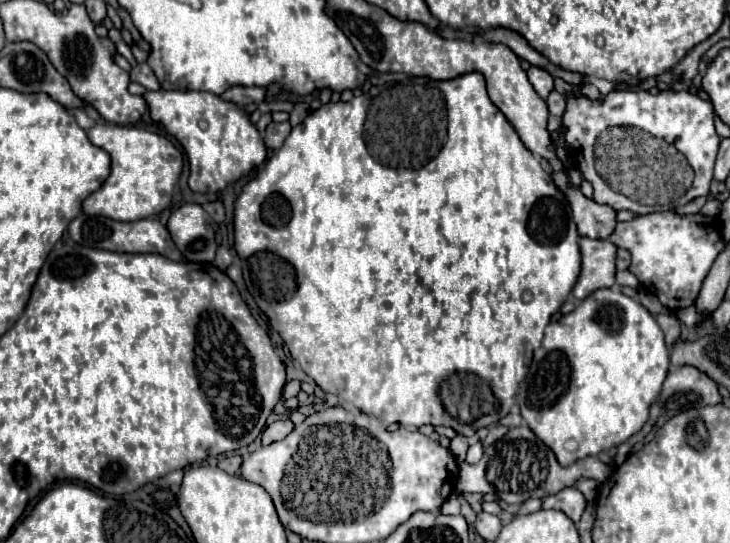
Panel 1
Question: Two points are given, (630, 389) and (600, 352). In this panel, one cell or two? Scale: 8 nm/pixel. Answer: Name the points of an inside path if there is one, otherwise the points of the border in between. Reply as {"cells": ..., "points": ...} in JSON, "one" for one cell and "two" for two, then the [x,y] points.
{"cells":"one","points":[[618,371]]}

